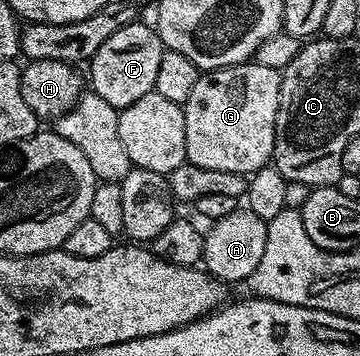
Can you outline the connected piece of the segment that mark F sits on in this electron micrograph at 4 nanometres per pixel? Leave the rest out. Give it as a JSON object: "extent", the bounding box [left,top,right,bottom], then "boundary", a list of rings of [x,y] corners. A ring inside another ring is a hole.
{"extent":[88,22,164,110],"boundary":[[[135,22],[116,30],[100,50],[88,62],[90,76],[88,72],[89,87],[108,106],[119,110],[132,106],[132,102],[137,102],[139,98],[144,98],[144,94],[154,91],[156,86],[156,73],[160,66],[160,58],[164,49],[162,40],[157,31],[141,22]]]}

